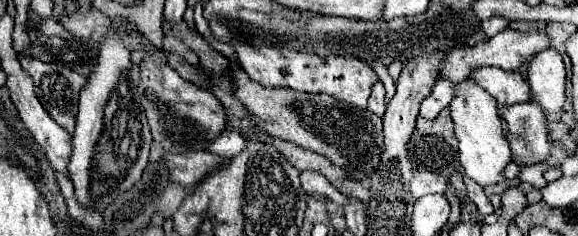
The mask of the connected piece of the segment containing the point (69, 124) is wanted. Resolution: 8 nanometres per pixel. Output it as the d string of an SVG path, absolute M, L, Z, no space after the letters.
M19 55L19 63L33 77L35 93L43 109L67 133L73 135L77 117L77 97L87 85L87 79L67 67L41 63L39 59L27 55Z

